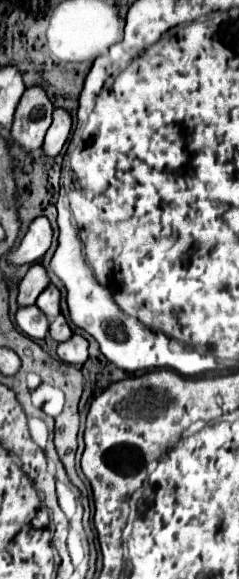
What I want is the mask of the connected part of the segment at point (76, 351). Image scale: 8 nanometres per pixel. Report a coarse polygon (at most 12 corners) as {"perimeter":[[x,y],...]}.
{"perimeter":[[74,334],[60,342],[58,356],[82,366],[88,360],[88,340]]}

